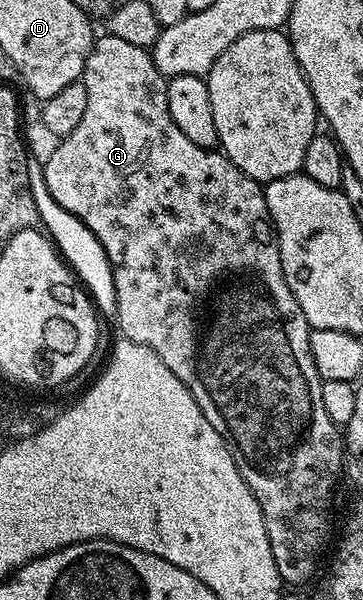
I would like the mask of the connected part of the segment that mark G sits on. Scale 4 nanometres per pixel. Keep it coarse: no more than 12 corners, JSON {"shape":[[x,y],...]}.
{"shape":[[107,33],[46,189],[285,584],[346,467],[264,187]]}

